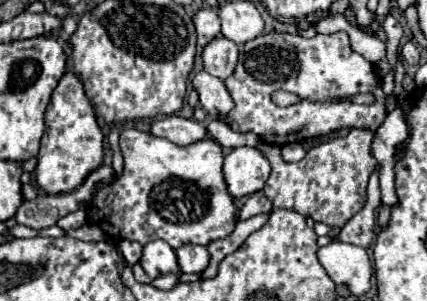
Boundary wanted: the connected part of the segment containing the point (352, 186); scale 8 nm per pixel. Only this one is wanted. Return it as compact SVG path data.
M348 131L346 135L336 135L316 143L298 163L284 163L276 145L258 143L256 149L260 149L260 153L264 153L272 165L270 179L262 191L274 203L274 207L290 209L304 217L312 217L318 223L334 225L336 231L330 235L336 239L344 223L354 217L366 203L368 175L378 165L370 155L370 141L372 131Z

